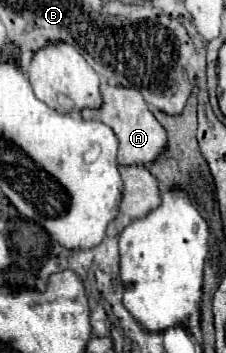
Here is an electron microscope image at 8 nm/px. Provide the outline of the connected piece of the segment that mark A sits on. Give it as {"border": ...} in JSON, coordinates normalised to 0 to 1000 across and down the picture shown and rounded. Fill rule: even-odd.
{"border":[[[451,238],[442,261],[460,283],[451,300],[425,312],[372,306],[363,329],[381,340],[442,340],[504,368],[504,380],[522,385],[522,465],[575,470],[575,465],[646,465],[690,453],[735,414],[735,368],[681,334],[628,266],[602,249],[540,249],[487,238]]]}

